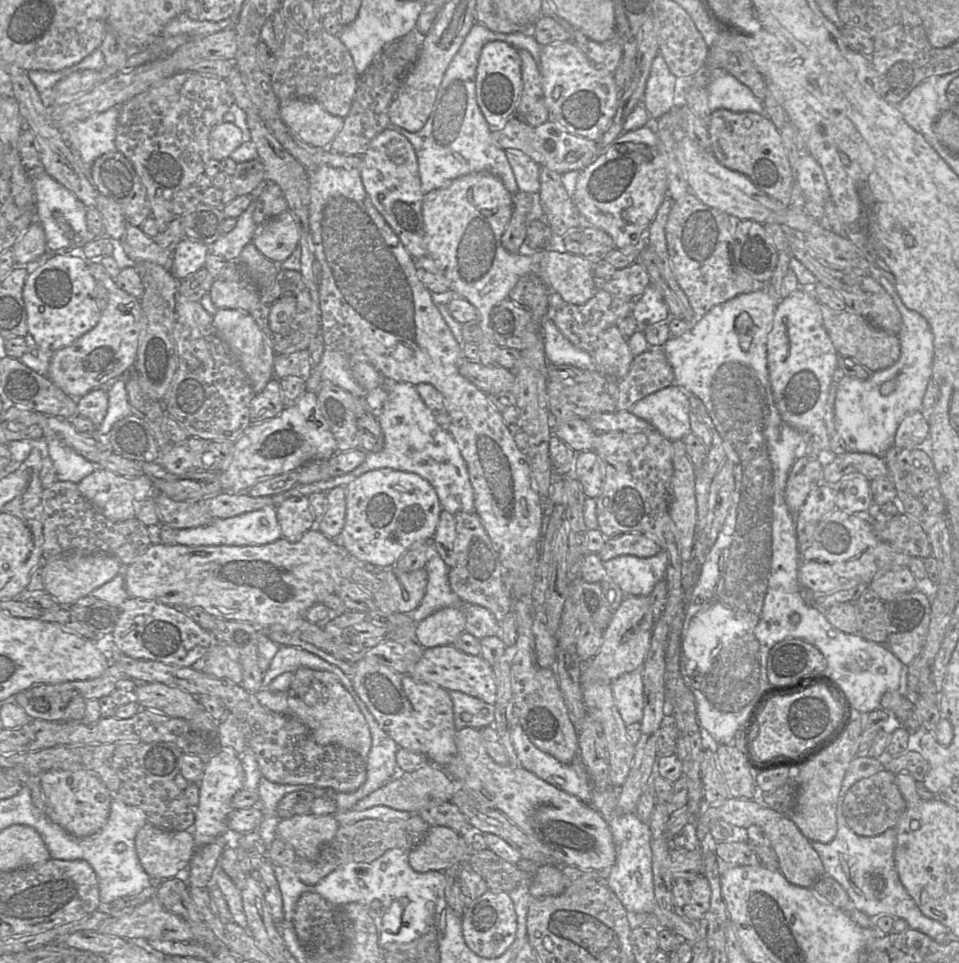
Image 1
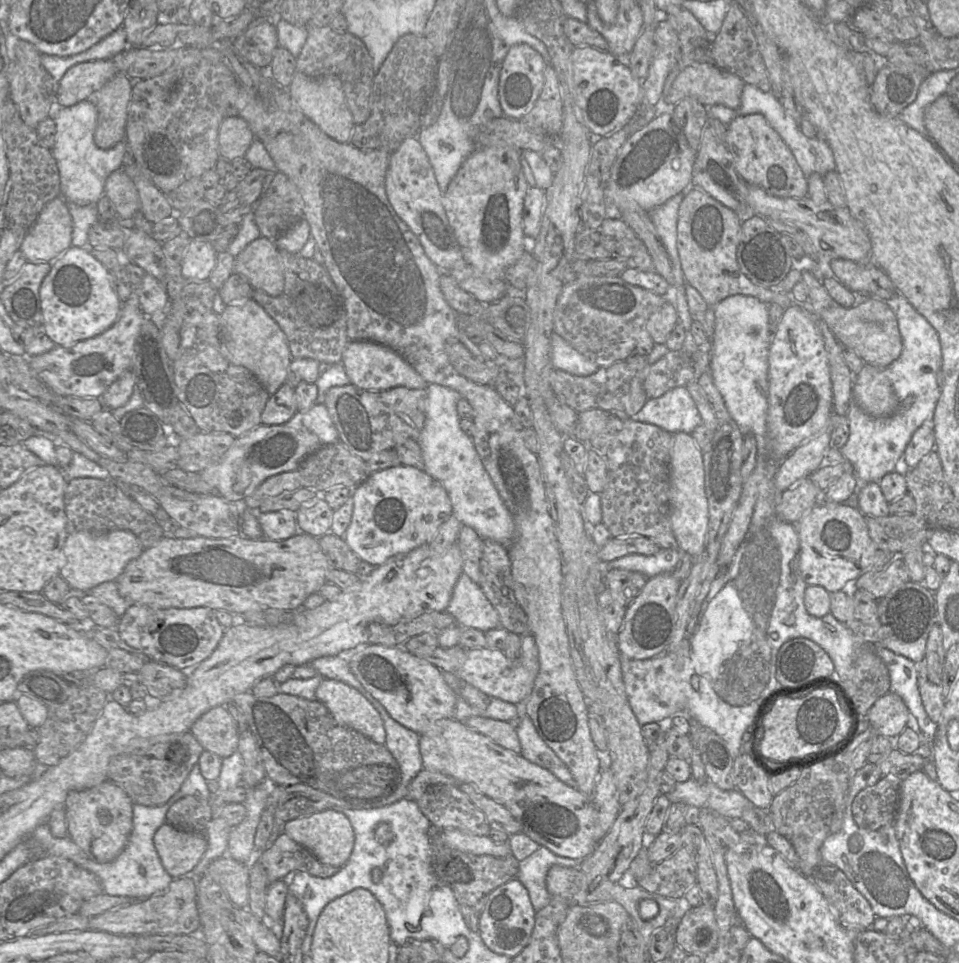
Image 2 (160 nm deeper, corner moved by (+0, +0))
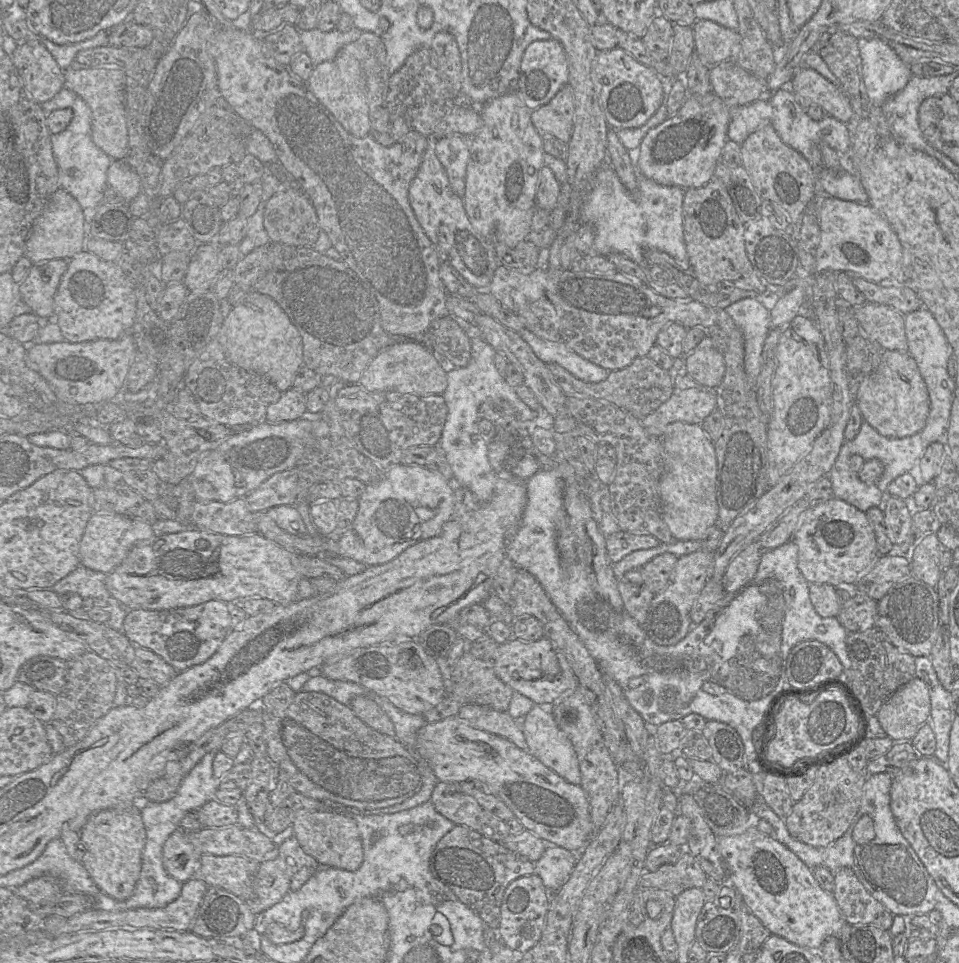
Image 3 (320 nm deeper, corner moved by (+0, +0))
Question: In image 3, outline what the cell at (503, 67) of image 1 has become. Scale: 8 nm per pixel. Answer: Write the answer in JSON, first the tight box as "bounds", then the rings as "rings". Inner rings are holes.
{"bounds":[517,38,568,111],"rings":[[[553,38],[534,41],[526,48],[521,61],[517,94],[525,105],[534,111],[547,104],[562,87],[566,86],[568,78],[568,60],[561,43]]]}

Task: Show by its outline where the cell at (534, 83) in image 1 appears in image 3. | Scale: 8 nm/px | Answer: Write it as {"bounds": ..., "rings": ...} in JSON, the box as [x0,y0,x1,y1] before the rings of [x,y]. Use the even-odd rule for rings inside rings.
{"bounds":[531,85,574,144],"rings":[[[569,85],[543,106],[532,111],[531,121],[541,137],[552,135],[568,144],[574,127],[574,93]]]}

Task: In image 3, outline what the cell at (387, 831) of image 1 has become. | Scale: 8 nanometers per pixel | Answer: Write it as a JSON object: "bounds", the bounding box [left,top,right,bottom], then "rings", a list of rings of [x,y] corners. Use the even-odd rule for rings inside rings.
{"bounds":[240,836,321,914],"rings":[[[292,836],[277,847],[277,855],[274,858],[260,862],[257,873],[245,892],[245,896],[240,898],[255,914],[258,914],[281,901],[290,892],[293,876],[301,869],[308,867],[319,869],[321,866],[313,856],[303,850],[297,838]]]}

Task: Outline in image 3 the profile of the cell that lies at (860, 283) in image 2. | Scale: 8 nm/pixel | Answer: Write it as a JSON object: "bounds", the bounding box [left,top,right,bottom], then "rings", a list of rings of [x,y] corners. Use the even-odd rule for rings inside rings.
{"bounds":[852,275,923,314],"rings":[[[852,275],[852,281],[867,301],[889,305],[903,314],[923,307],[920,297],[910,287],[889,282],[876,283],[858,275]]]}

